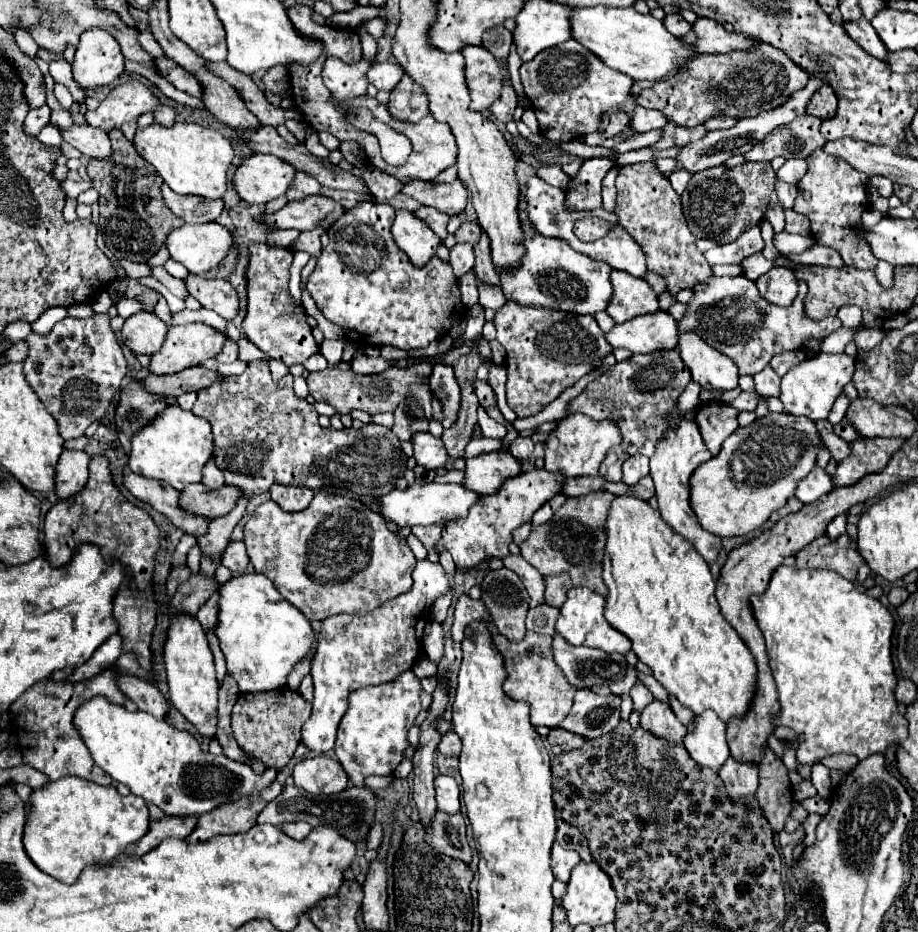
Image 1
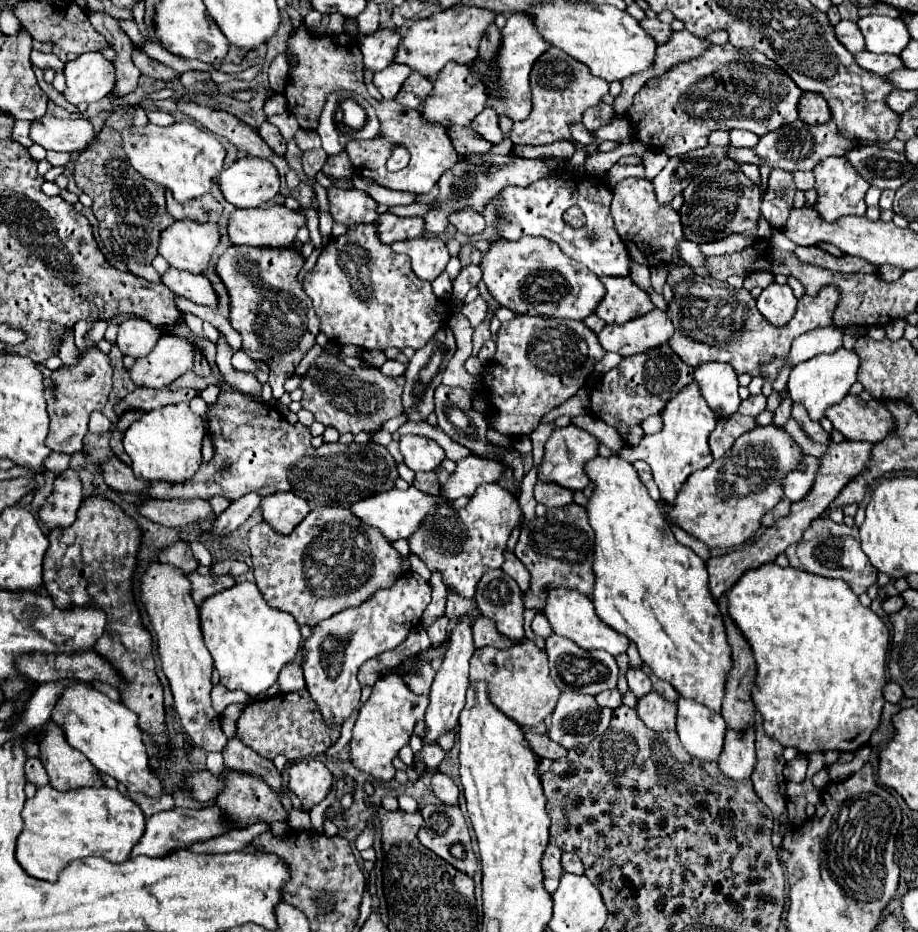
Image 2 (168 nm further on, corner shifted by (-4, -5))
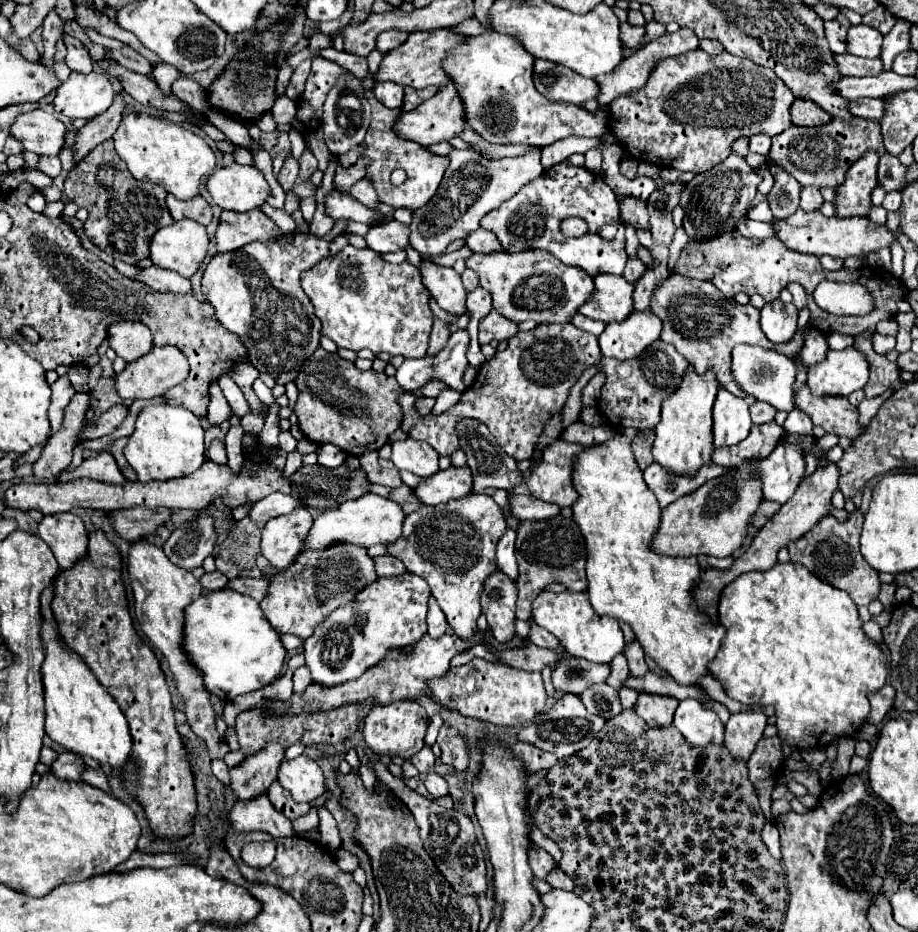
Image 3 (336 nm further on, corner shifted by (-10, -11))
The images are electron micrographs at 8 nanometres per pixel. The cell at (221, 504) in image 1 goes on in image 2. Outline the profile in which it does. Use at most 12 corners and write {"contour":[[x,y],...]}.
{"contour":[[150,499],[138,513],[164,527],[204,521],[202,499]]}

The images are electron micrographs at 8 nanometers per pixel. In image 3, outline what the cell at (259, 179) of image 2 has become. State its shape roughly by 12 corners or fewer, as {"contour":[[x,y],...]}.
{"contour":[[230,165],[206,181],[228,211],[260,209],[270,195],[254,165]]}

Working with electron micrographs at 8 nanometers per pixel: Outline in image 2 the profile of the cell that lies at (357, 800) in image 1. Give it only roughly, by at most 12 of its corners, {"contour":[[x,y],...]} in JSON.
{"contour":[[266,823],[232,829],[188,845],[192,853],[232,853],[270,829]]}

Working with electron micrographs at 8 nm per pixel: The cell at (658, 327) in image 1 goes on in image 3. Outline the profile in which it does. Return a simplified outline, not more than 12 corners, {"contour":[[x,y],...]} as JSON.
{"contour":[[652,311],[608,323],[598,337],[604,357],[638,357],[660,339]]}

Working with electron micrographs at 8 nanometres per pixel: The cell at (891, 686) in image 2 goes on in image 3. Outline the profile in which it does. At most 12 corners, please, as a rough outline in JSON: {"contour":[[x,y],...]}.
{"contour":[[884,685],[870,695],[868,723],[880,723],[894,707],[896,691]]}

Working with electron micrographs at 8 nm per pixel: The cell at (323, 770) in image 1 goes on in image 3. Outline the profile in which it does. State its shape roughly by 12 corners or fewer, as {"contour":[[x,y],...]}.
{"contour":[[284,759],[278,781],[298,803],[324,795],[324,773],[314,759]]}

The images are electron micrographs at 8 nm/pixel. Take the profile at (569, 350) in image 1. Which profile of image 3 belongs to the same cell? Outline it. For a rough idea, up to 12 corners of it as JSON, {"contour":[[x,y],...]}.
{"contour":[[572,323],[518,331],[476,383],[410,437],[458,449],[474,417],[508,455],[532,459],[598,337]]}

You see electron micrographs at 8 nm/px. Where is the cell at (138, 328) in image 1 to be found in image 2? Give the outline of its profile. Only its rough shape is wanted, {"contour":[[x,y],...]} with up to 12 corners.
{"contour":[[146,319],[120,323],[116,345],[134,359],[146,357],[162,331]]}

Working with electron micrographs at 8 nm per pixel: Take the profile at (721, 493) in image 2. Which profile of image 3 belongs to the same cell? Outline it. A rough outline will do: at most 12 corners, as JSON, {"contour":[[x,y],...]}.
{"contour":[[756,459],[662,509],[652,549],[730,557],[758,511]]}

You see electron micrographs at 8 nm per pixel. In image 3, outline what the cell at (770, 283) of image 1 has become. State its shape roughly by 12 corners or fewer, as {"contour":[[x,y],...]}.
{"contour":[[780,299],[760,311],[762,331],[772,343],[790,341],[798,309]]}

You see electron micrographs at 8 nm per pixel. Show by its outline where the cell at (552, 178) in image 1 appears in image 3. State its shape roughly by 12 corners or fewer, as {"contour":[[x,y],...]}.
{"contour":[[452,151],[436,195],[414,211],[426,257],[544,173],[540,151],[498,161]]}

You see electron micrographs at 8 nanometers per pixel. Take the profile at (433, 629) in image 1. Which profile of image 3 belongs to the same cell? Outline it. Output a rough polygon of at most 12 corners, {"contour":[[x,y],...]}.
{"contour":[[430,597],[428,635],[438,639],[448,623],[436,599]]}

